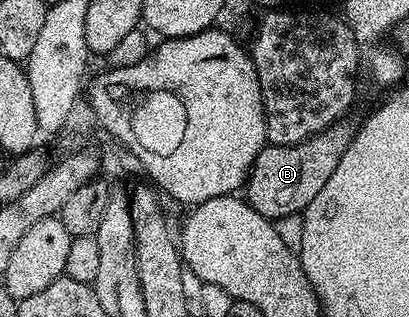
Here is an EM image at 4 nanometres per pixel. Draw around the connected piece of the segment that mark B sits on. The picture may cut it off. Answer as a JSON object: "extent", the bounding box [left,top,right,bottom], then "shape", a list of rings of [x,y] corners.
{"extent":[246,122,354,221],"shape":[[[346,122],[332,123],[324,131],[288,147],[265,145],[248,171],[246,202],[262,217],[273,221],[303,213],[310,201],[322,193],[322,185],[330,181],[330,173],[338,169],[338,161],[342,161],[342,153],[350,145],[354,127]]]}

